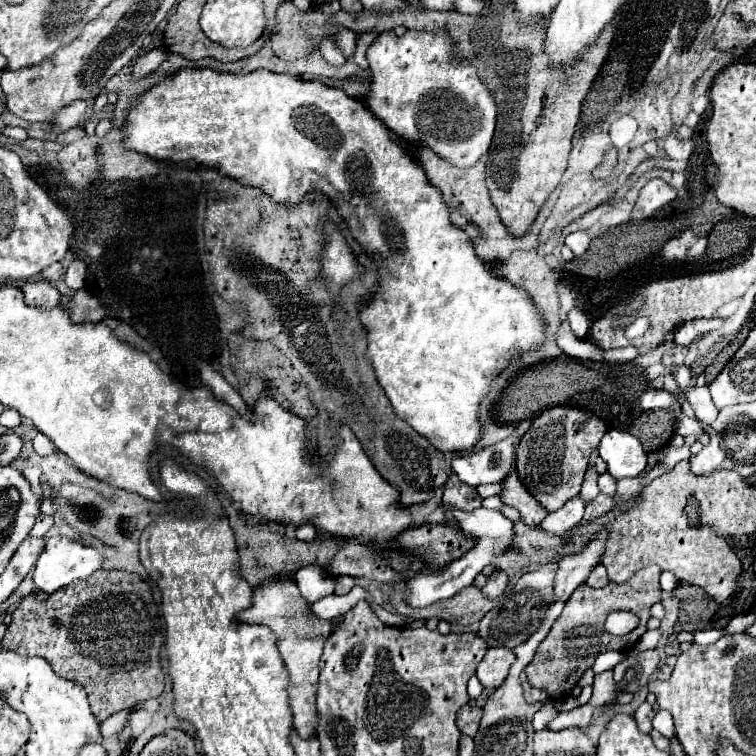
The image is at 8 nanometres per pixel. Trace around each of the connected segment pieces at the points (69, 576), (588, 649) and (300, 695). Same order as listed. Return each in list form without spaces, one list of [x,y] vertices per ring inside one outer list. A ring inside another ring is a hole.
[[[56,536],[46,542],[32,580],[38,590],[52,594],[78,578],[88,578],[102,566],[104,558],[94,548],[82,546],[76,538]]]
[[[646,566],[644,570],[638,570],[624,584],[608,584],[606,588],[590,588],[584,584],[584,586],[580,586],[580,590],[574,590],[570,600],[566,602],[562,614],[554,622],[552,630],[540,642],[532,662],[524,670],[530,686],[544,690],[546,694],[552,694],[550,696],[552,700],[562,700],[576,686],[580,674],[594,664],[594,660],[600,652],[606,652],[606,650],[626,652],[628,648],[632,648],[638,642],[638,638],[646,632],[646,622],[650,618],[650,612],[648,612],[650,606],[660,600],[658,578],[660,578],[660,568],[658,566]],[[614,610],[634,612],[640,618],[640,624],[632,632],[628,632],[626,636],[602,638],[602,634],[606,632],[604,630],[604,618],[608,616],[608,612],[614,612]],[[558,692],[560,694],[566,692],[566,696],[554,696]]]
[[[266,580],[254,590],[252,608],[238,614],[240,622],[246,624],[266,624],[278,636],[278,648],[290,672],[290,704],[294,712],[294,728],[300,738],[312,738],[318,726],[316,712],[316,690],[318,690],[318,660],[322,656],[322,646],[326,636],[332,632],[328,620],[320,620],[310,614],[310,604],[304,602],[296,582],[290,580]]]

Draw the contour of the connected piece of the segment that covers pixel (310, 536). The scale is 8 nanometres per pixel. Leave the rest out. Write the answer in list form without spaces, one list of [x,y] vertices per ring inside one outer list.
[[[304,522],[304,524],[300,524],[300,526],[294,528],[294,534],[296,534],[296,538],[300,538],[300,540],[314,540],[316,528],[314,528],[310,522]]]

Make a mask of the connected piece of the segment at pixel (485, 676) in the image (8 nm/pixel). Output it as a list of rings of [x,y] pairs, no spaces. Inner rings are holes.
[[[490,648],[486,652],[486,656],[482,658],[482,662],[478,664],[476,676],[482,682],[482,686],[498,688],[506,680],[514,660],[516,660],[516,654],[512,650],[508,650],[508,648]]]

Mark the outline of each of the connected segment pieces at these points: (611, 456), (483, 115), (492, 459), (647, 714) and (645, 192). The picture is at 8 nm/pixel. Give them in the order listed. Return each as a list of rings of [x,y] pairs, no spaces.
[[[608,430],[598,446],[600,458],[608,464],[614,480],[634,478],[646,468],[646,452],[638,438],[622,430]]]
[[[386,30],[368,48],[368,62],[372,70],[372,86],[364,104],[400,138],[410,144],[422,144],[432,148],[442,160],[452,166],[468,168],[490,148],[494,126],[496,126],[496,106],[492,92],[478,80],[476,68],[468,62],[454,60],[454,46],[446,34],[430,34],[408,30],[402,38],[394,30]]]
[[[510,436],[486,450],[466,452],[452,460],[452,470],[464,484],[472,488],[484,484],[502,484],[512,472],[516,440],[516,436]]]
[[[648,702],[640,704],[640,706],[638,706],[638,710],[636,710],[632,716],[634,716],[634,720],[636,720],[636,724],[638,724],[638,730],[640,730],[640,732],[648,734],[648,732],[652,730],[652,706],[650,706]]]
[[[650,180],[638,196],[638,202],[632,210],[632,222],[642,222],[650,218],[656,210],[664,208],[674,198],[676,198],[676,190],[672,186],[668,186],[664,180]]]

